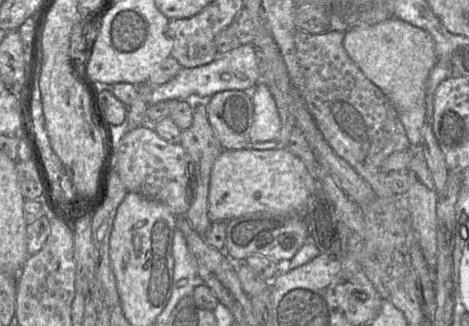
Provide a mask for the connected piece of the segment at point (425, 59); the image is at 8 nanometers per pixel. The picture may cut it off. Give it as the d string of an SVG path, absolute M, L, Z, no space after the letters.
M393 16L374 25L351 27L345 33L343 45L364 75L390 100L410 144L419 144L426 122L427 80L438 60L432 36L425 30Z

